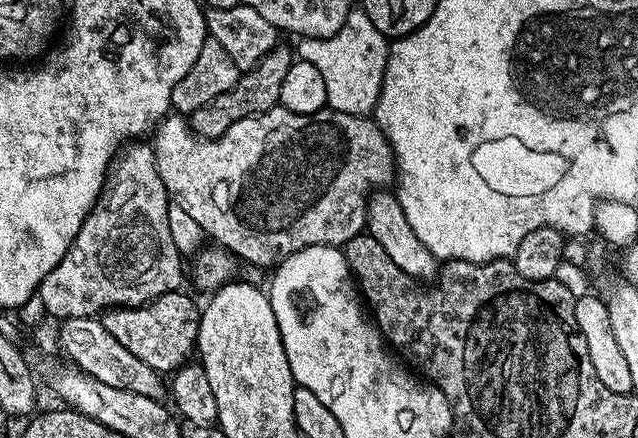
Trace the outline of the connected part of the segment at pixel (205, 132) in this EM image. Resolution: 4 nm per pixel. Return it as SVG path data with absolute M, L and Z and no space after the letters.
M283 46L271 48L253 68L247 69L241 75L234 87L226 90L226 94L218 94L218 98L210 98L210 102L198 106L198 110L187 113L186 119L192 131L205 140L213 140L226 134L226 130L230 130L234 122L247 116L257 116L260 112L268 112L277 107L282 94L282 82L286 78L286 70L290 70L293 59L293 49L291 52Z

